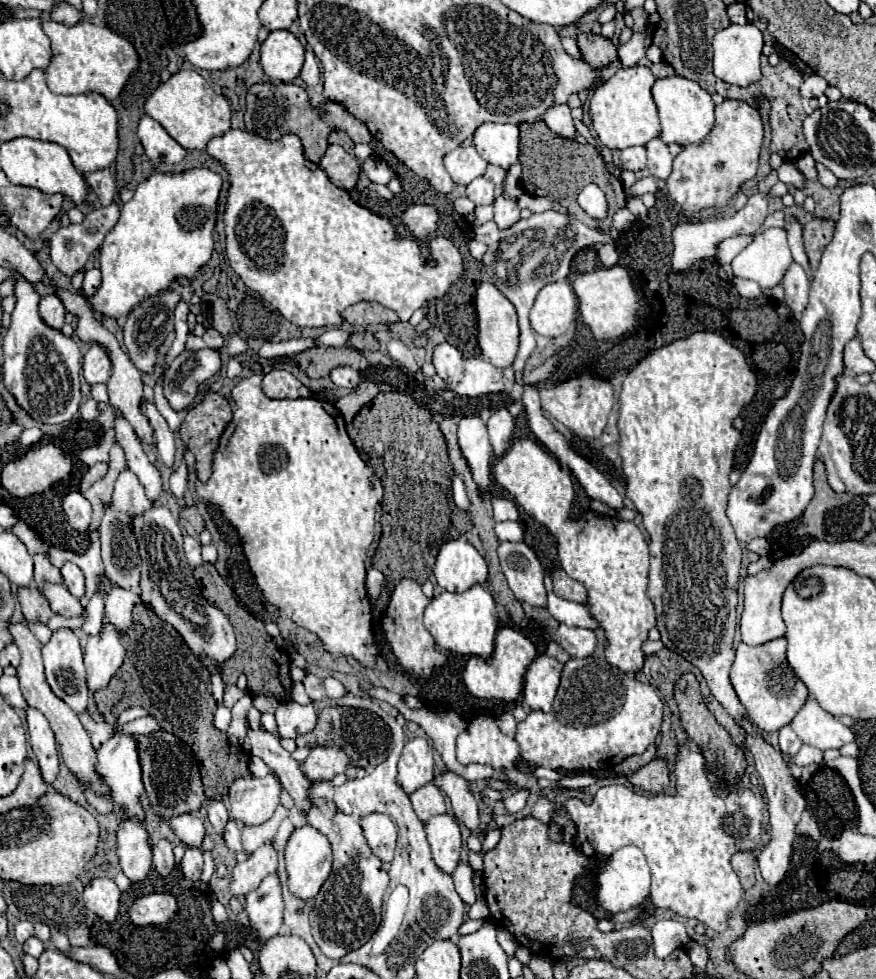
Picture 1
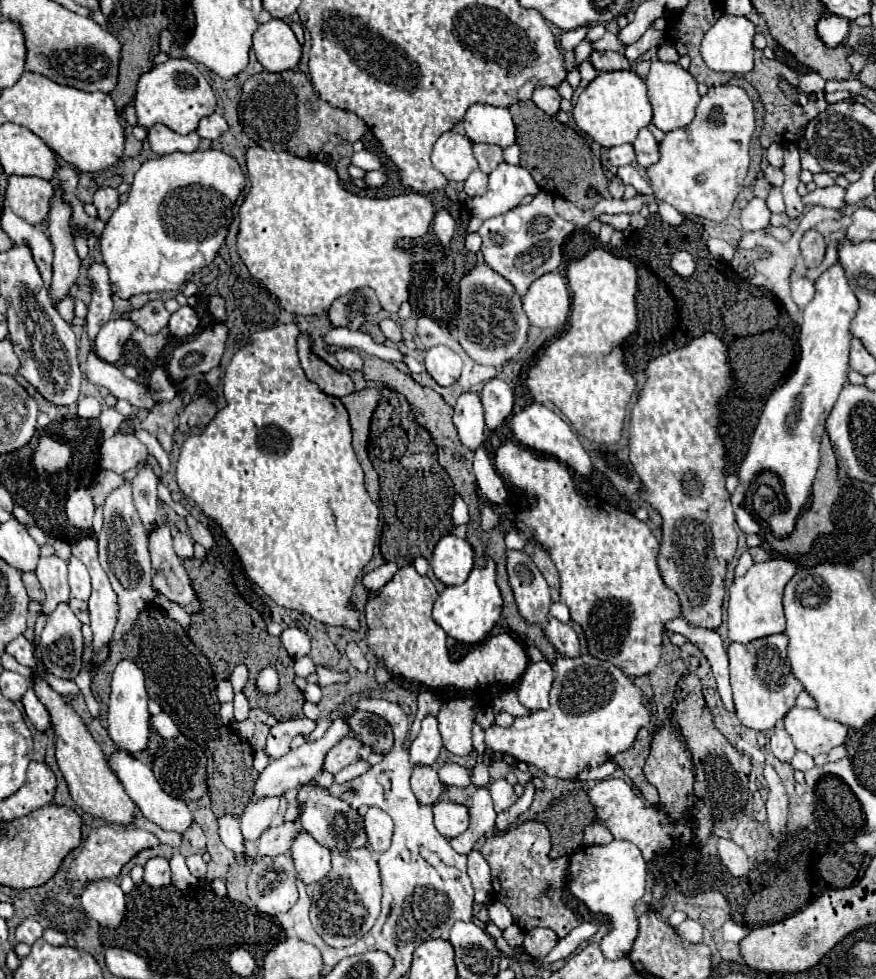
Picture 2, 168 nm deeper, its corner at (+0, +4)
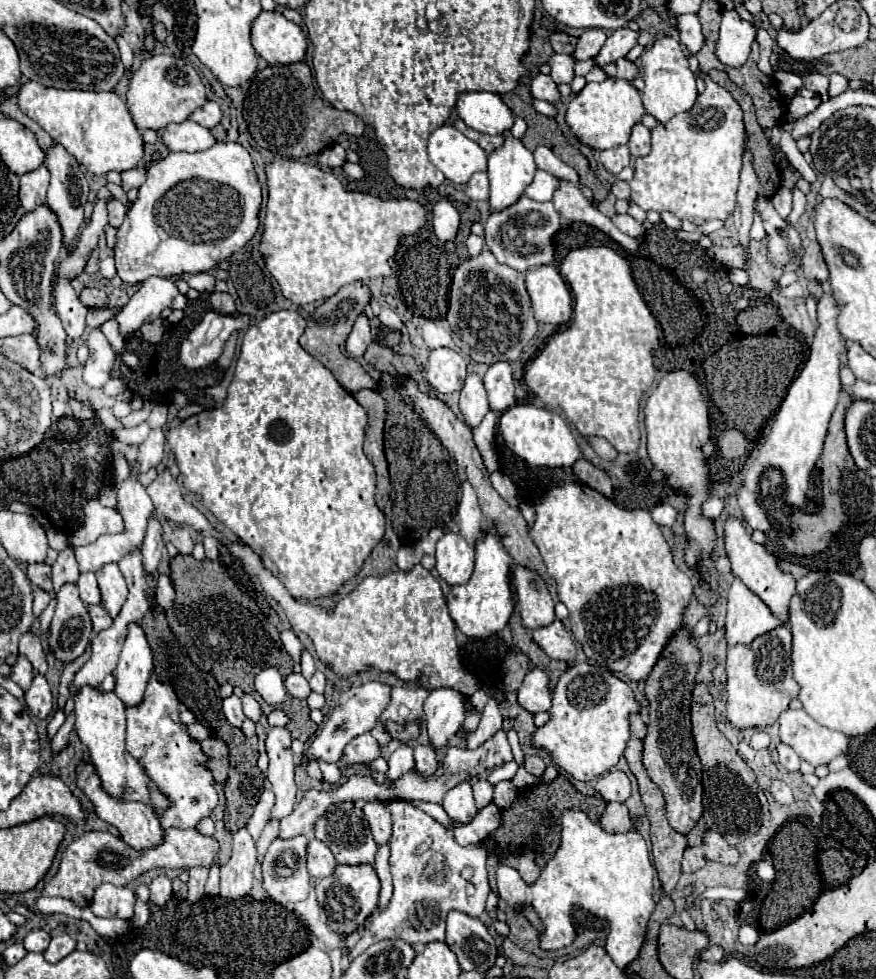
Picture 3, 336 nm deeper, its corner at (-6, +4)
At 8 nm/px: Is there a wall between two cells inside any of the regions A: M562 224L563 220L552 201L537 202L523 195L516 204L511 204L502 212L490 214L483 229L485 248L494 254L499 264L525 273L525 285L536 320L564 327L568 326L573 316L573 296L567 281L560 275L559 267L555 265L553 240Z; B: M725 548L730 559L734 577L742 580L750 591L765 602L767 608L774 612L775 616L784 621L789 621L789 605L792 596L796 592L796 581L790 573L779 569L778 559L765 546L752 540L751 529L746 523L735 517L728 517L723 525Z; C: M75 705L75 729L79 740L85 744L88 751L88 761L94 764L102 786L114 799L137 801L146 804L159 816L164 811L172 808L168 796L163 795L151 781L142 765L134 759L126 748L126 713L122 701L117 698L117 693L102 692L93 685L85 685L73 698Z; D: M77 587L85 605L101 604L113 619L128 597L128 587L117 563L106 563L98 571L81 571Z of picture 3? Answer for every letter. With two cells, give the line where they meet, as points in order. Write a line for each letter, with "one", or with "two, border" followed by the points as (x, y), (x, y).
A: two, border (554, 265), (542, 264), (524, 272)
B: one
C: one
D: two, border (95, 571), (94, 574), (100, 592), (101, 603)

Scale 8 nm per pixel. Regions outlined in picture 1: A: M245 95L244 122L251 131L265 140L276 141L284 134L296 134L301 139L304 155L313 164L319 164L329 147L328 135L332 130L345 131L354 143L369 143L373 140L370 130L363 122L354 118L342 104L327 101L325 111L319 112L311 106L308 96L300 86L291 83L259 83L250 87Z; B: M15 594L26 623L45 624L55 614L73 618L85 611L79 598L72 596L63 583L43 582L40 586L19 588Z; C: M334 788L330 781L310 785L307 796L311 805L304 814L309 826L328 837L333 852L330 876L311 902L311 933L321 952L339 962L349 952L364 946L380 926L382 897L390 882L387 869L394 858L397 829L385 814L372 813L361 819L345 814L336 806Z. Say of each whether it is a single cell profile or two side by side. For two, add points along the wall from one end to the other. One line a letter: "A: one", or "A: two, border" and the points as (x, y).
A: one
B: two, border (37, 586), (37, 589), (54, 614)
C: two, border (359, 819), (358, 823), (367, 845), (387, 866)

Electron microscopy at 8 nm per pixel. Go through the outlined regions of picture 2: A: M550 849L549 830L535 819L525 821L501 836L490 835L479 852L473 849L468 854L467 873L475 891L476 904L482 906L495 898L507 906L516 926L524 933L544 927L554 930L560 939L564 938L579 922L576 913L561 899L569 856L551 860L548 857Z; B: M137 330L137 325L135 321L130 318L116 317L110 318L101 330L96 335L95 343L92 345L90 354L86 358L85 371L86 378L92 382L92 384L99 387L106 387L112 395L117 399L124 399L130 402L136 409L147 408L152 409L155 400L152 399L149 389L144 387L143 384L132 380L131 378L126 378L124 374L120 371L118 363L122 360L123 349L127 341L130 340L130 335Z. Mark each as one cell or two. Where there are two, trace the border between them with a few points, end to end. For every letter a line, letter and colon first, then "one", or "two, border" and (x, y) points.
A: two, border (479, 851), (489, 865), (493, 897)
B: two, border (93, 348), (93, 351), (98, 356), (117, 364)

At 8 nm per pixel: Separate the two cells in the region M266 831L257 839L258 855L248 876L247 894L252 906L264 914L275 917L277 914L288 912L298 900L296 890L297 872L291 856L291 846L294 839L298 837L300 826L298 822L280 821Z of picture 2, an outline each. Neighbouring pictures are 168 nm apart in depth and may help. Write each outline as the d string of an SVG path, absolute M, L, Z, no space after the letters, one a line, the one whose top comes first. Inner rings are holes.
M280 821L274 824L273 827L267 828L266 831L257 839L258 855L255 861L258 861L263 856L279 856L281 853L291 851L294 839L298 837L300 826L298 822Z
M290 852L281 853L279 856L260 857L251 867L247 881L247 894L253 907L275 917L277 914L288 912L295 906L299 898L298 890L296 890L297 872Z

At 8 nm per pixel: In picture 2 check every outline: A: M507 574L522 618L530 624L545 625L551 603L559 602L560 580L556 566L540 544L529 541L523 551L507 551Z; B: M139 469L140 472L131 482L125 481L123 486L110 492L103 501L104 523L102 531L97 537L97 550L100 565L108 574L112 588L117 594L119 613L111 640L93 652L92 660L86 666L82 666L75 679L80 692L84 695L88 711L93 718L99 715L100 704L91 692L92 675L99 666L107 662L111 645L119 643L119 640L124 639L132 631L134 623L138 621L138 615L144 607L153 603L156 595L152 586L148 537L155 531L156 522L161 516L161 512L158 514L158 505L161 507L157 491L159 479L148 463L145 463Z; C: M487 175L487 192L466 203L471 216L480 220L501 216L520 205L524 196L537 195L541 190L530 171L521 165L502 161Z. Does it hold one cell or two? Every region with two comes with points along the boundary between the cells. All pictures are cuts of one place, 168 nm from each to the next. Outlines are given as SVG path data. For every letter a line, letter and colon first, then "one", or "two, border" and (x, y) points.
A: two, border (523, 551), (529, 556), (545, 580), (551, 602)
B: two, border (131, 482), (132, 502), (142, 524), (144, 534), (147, 537)
C: one

